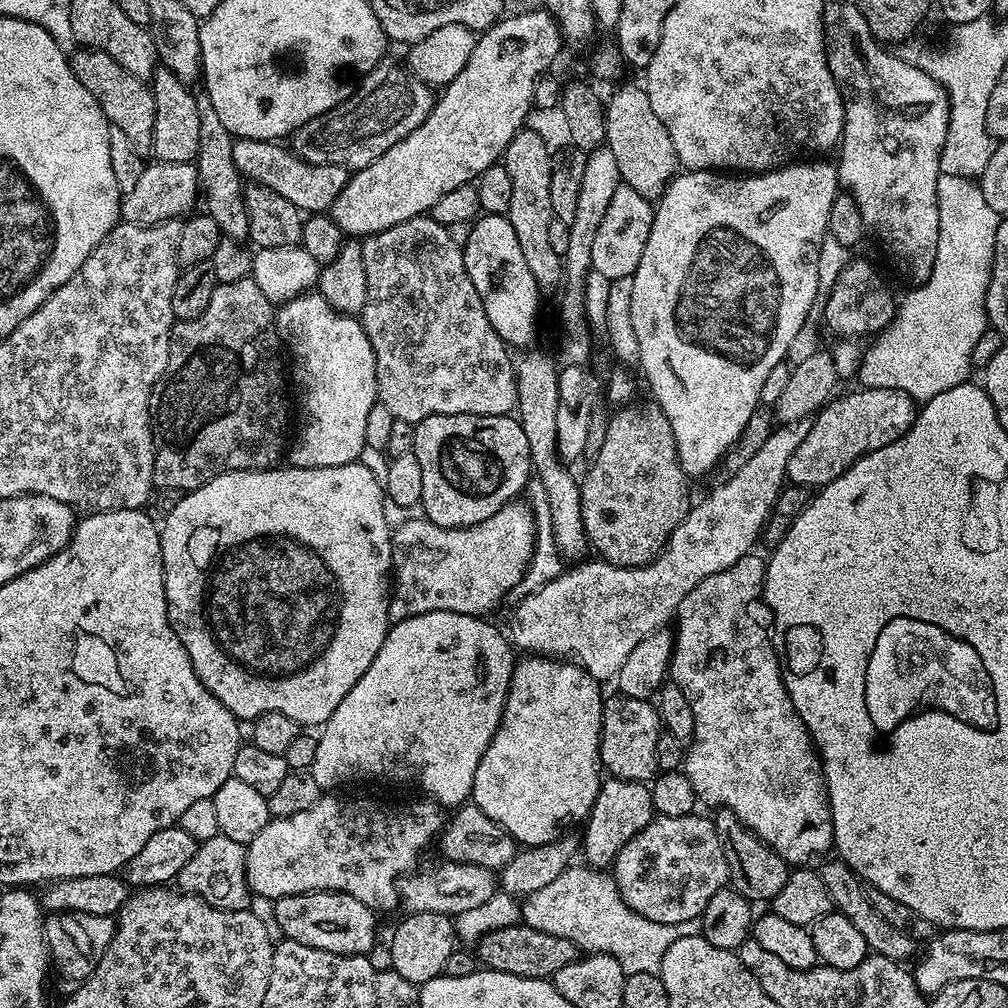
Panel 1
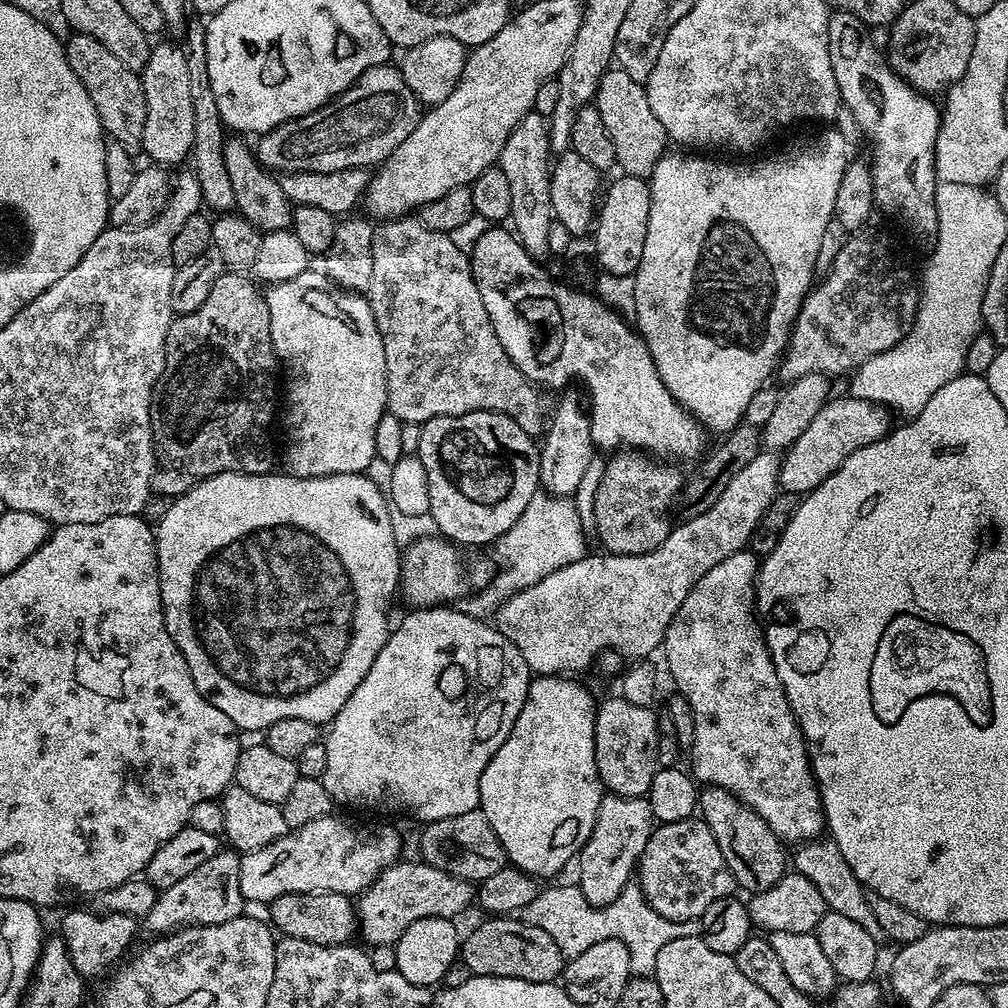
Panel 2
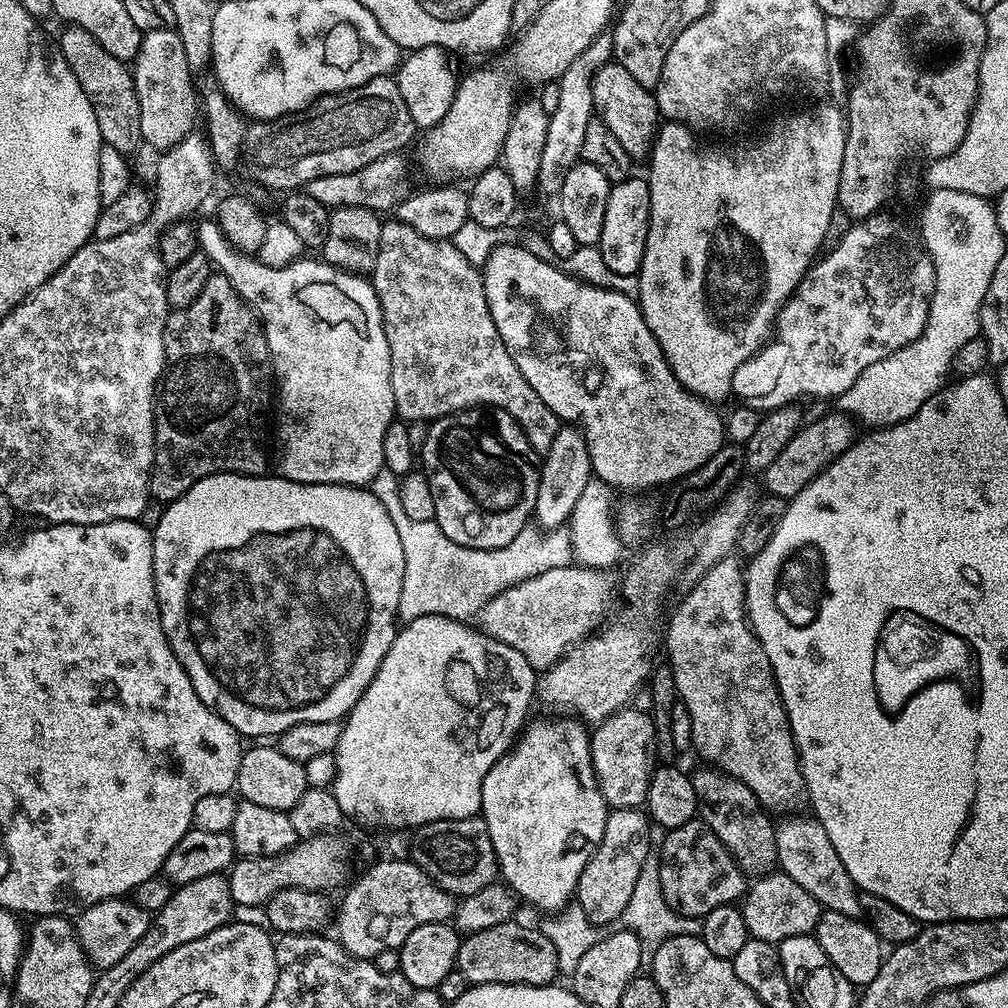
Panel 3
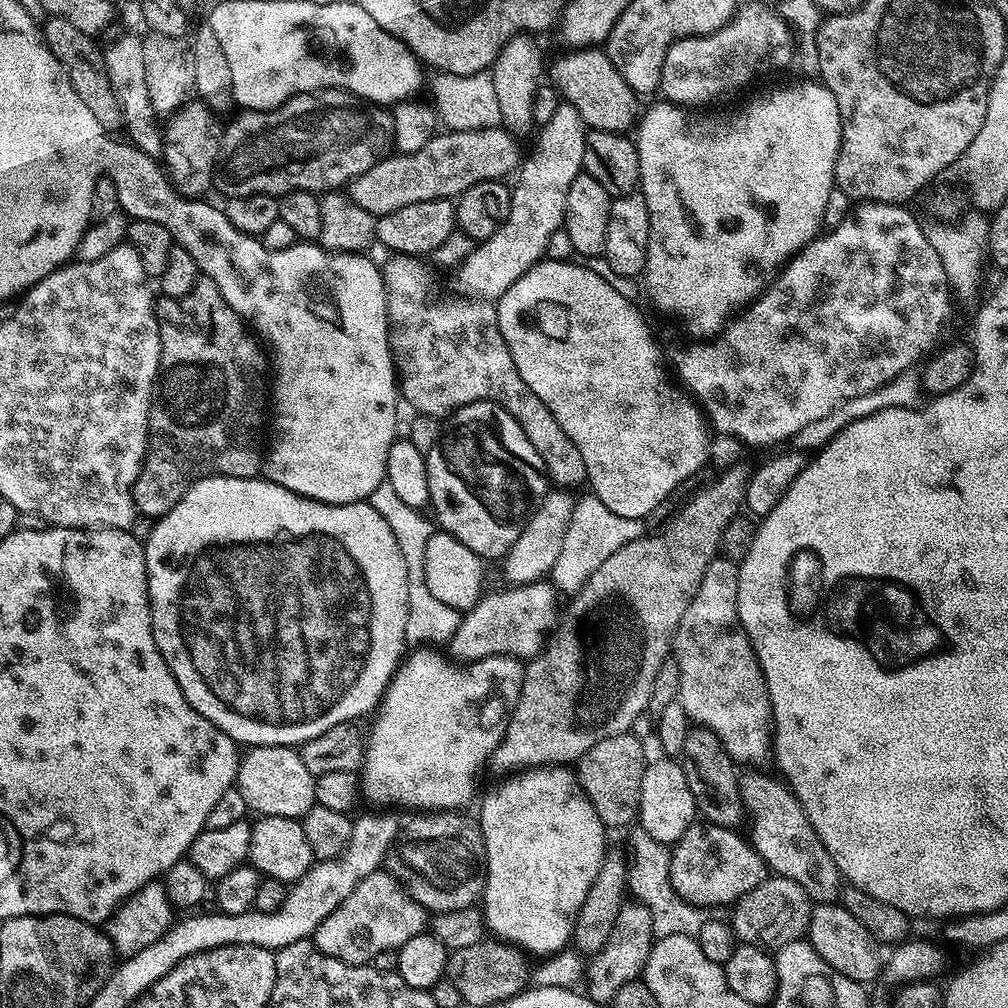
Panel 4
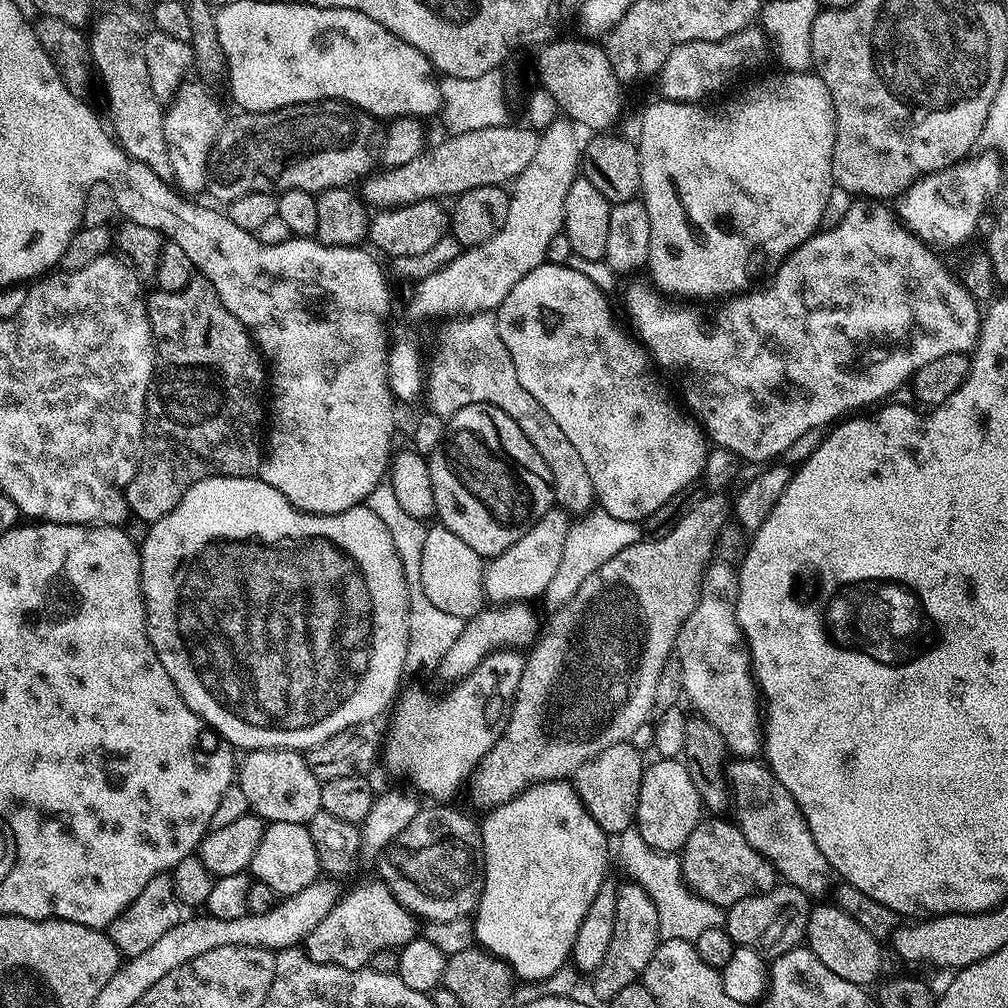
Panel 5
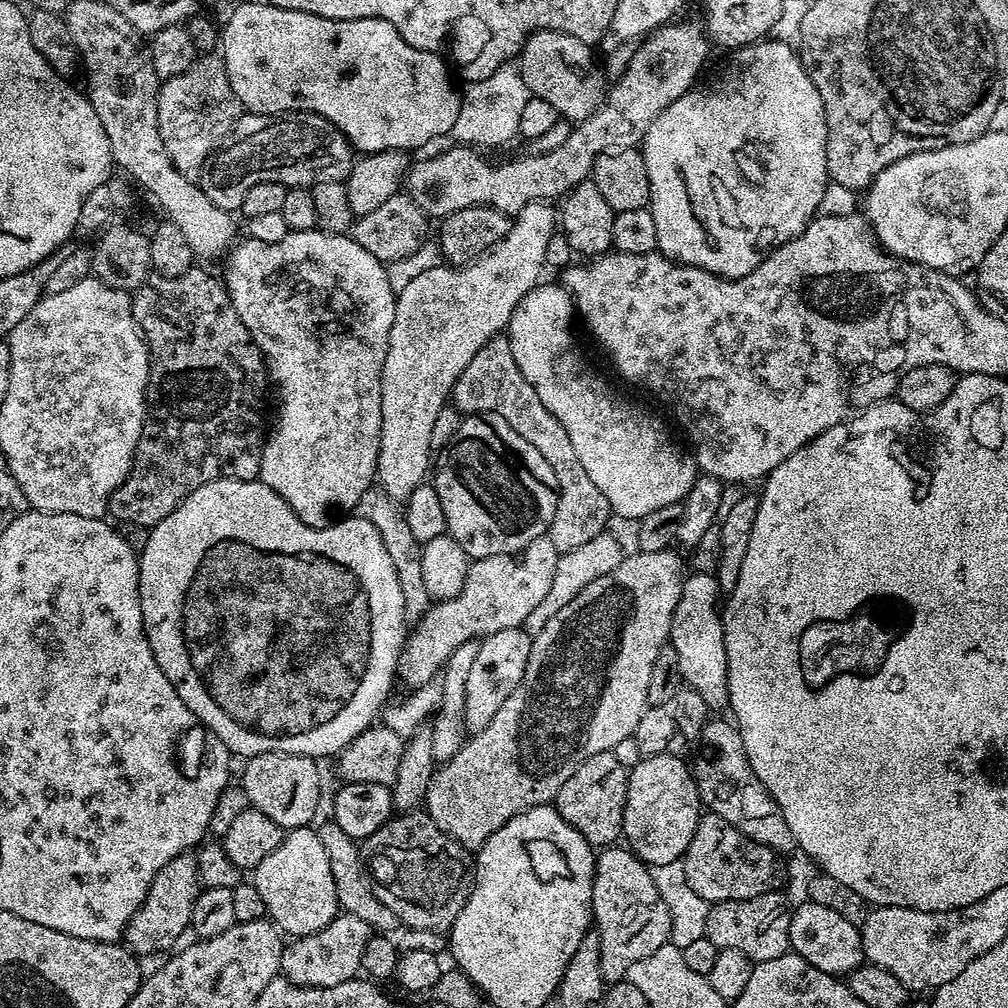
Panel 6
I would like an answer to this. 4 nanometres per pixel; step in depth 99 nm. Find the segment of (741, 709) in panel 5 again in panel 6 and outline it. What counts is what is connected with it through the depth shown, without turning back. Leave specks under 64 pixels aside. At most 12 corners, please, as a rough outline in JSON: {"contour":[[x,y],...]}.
{"contour":[[685,575],[670,647],[709,709],[729,703],[722,589]]}

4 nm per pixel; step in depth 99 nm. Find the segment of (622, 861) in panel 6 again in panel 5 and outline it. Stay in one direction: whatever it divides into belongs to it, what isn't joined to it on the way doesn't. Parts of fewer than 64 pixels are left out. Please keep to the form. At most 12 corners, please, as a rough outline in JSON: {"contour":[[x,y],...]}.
{"contour":[[644,886],[616,890],[614,934],[590,992],[607,1002],[637,983],[662,942]]}

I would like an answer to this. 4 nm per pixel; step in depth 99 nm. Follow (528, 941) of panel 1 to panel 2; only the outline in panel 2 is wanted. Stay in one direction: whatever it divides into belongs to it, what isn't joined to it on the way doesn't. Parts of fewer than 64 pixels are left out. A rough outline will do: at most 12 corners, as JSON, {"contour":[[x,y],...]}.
{"contour":[[508,916],[463,937],[473,976],[561,979],[558,942]]}

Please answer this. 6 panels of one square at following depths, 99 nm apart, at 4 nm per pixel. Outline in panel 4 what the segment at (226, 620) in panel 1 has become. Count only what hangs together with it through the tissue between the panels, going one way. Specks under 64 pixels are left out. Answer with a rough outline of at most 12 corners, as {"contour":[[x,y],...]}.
{"contour":[[206,476],[154,642],[237,745],[359,721],[405,655],[367,502]]}

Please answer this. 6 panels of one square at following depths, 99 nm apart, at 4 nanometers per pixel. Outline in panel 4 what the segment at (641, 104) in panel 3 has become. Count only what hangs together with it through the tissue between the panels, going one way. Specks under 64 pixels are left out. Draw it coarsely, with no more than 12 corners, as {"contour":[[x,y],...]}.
{"contour":[[565,51],[550,76],[589,129],[637,127],[638,97],[607,51]]}

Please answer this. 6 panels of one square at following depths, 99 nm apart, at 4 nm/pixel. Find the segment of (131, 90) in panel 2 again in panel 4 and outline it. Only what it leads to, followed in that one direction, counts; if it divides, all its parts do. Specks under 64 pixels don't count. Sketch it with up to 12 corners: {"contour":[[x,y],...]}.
{"contour":[[66,18],[44,20],[44,47],[105,133],[124,115],[101,45]]}

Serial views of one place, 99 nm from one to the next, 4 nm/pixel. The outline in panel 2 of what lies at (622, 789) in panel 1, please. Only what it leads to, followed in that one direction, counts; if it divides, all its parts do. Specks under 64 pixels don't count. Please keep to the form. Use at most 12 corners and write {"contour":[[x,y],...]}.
{"contour":[[601,795],[578,853],[580,890],[605,908],[652,836],[645,797]]}

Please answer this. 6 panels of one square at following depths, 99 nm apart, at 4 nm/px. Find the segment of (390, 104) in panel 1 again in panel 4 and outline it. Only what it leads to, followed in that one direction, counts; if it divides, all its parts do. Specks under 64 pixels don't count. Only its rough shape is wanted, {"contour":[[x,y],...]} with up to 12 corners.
{"contour":[[338,88],[233,115],[221,197],[343,189],[393,113]]}

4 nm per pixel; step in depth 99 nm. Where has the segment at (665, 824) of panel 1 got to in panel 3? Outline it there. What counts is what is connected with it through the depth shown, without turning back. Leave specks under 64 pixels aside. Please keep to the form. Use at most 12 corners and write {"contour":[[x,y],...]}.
{"contour":[[699,818],[671,829],[662,894],[702,918],[736,904],[745,873]]}

